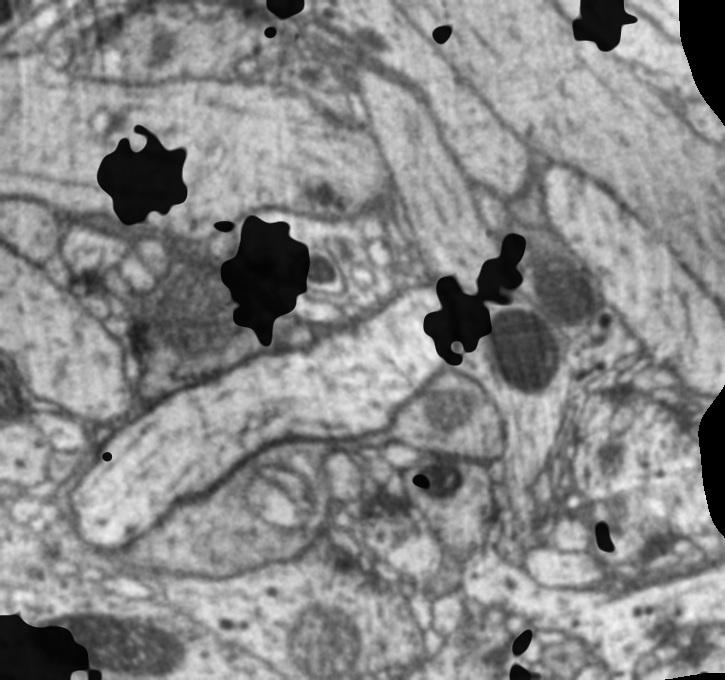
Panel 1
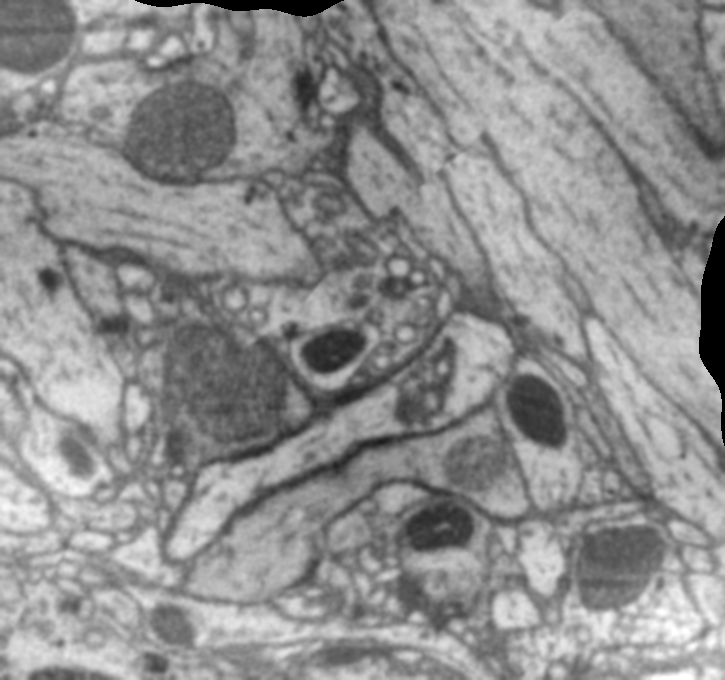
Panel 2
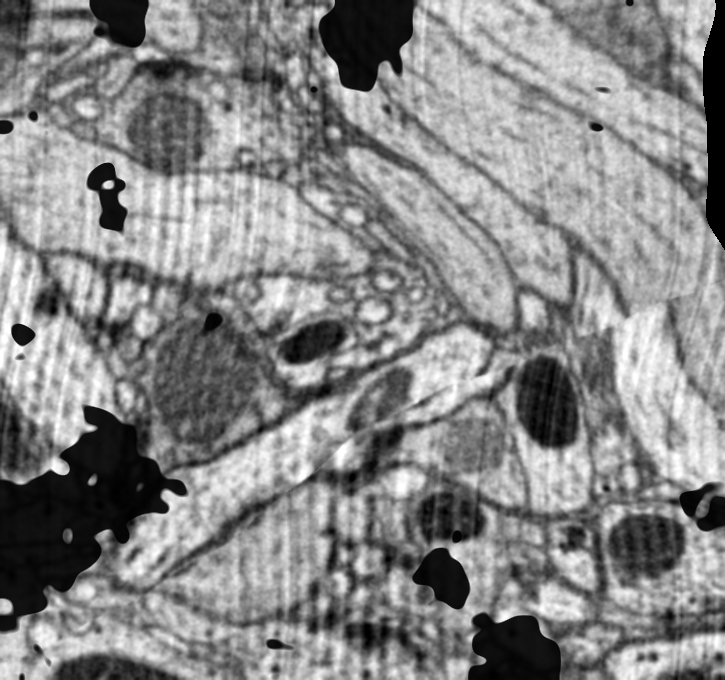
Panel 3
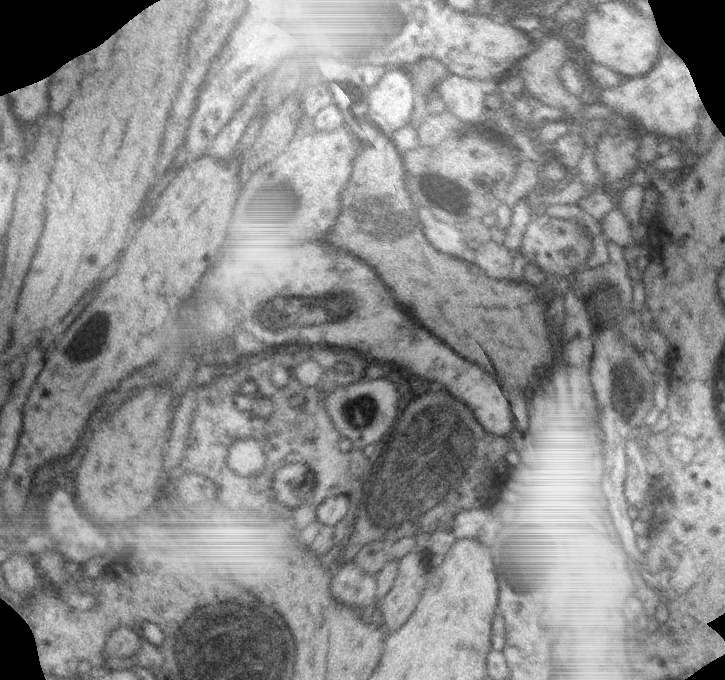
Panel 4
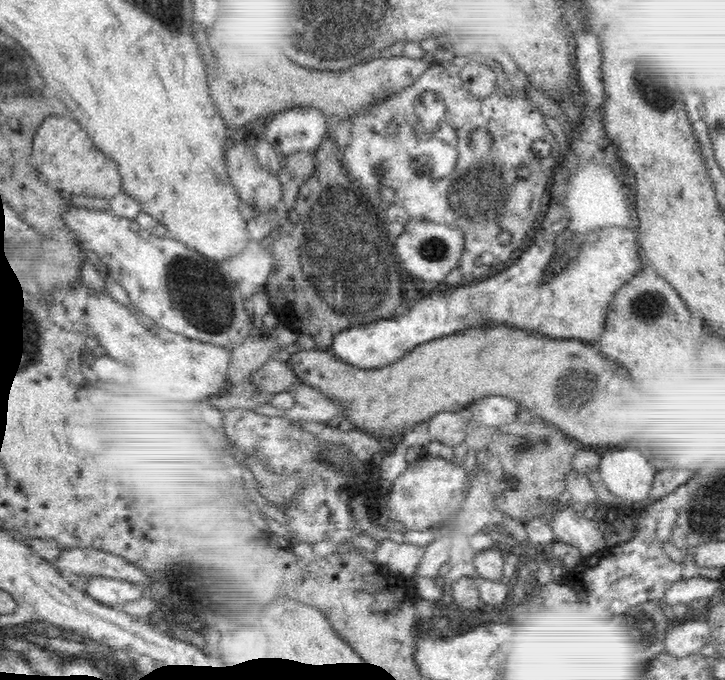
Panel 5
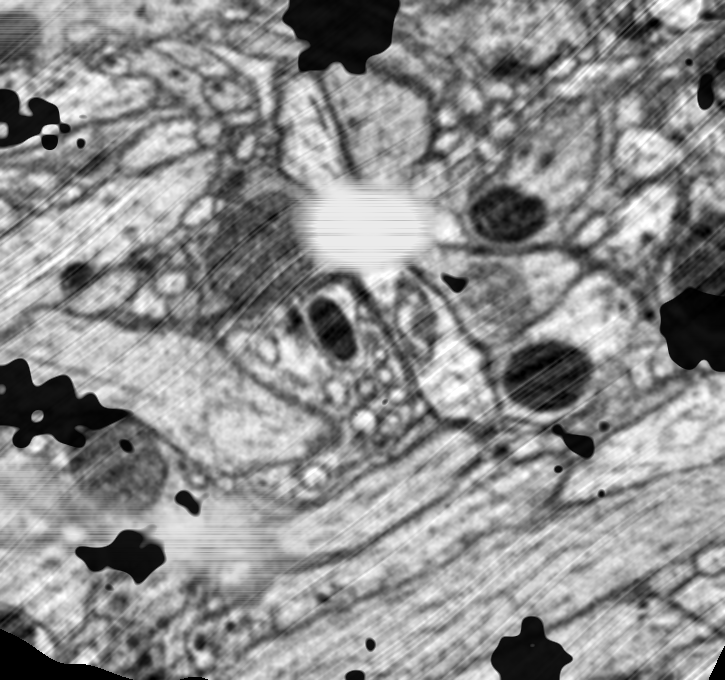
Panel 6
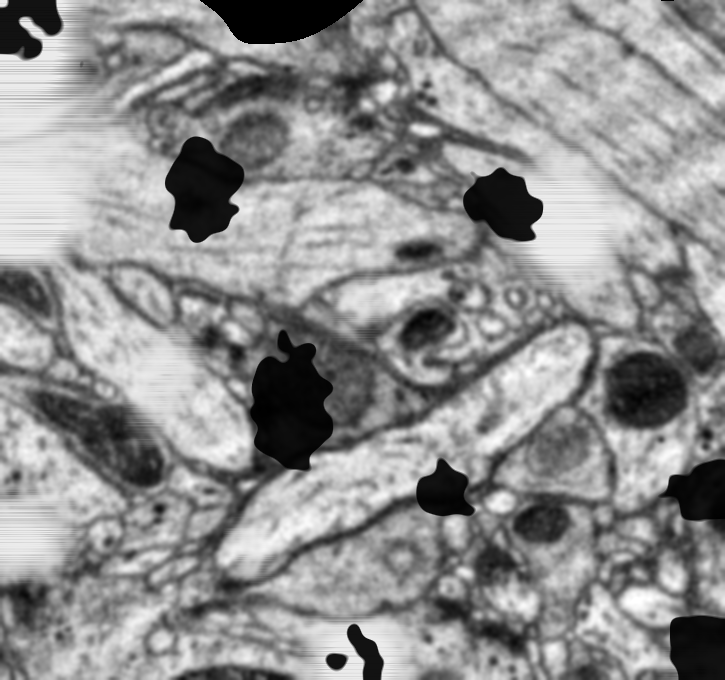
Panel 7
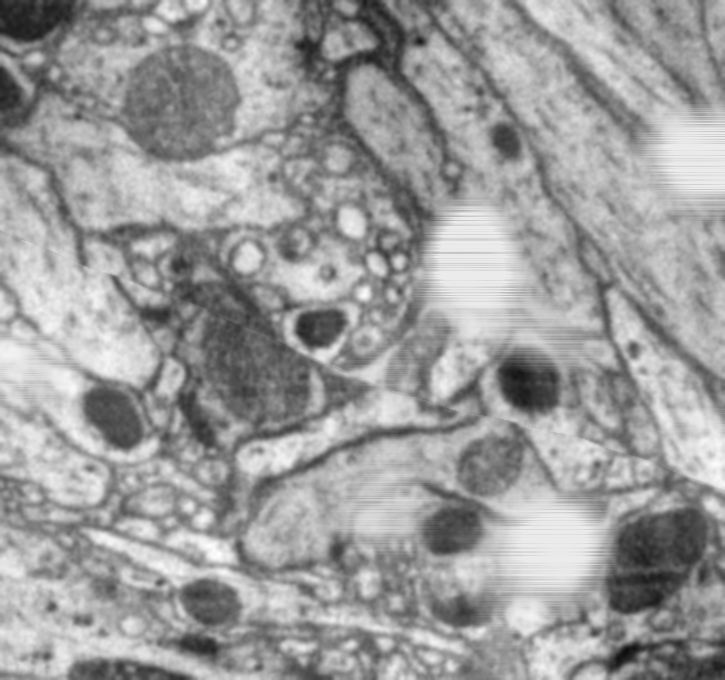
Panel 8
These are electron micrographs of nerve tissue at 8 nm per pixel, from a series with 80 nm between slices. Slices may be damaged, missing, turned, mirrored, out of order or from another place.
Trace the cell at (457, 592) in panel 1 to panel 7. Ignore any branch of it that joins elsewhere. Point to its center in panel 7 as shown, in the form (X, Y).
(555, 654)

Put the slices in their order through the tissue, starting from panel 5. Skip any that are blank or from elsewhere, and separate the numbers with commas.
5, 4, 8, 2, 6, 3, 7, 1

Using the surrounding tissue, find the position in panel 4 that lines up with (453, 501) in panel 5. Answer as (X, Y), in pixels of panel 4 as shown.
(546, 217)

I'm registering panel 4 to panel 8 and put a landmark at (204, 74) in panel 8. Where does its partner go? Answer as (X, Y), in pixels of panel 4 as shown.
(199, 649)

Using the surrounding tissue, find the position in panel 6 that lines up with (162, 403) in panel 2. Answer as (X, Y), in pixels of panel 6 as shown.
(221, 219)

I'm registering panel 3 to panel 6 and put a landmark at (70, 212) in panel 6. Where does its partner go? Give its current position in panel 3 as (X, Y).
(6, 366)

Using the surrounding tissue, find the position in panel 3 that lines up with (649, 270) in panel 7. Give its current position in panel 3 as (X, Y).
(536, 276)

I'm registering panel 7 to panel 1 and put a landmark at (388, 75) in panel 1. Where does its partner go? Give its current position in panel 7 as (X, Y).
(489, 153)

